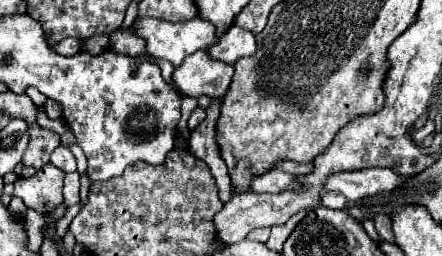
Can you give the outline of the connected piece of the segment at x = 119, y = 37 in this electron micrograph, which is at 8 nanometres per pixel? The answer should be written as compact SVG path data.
M117 28L111 36L109 36L109 48L119 52L119 54L127 54L127 56L139 56L145 54L145 40L139 38L137 34L133 34L131 28Z

